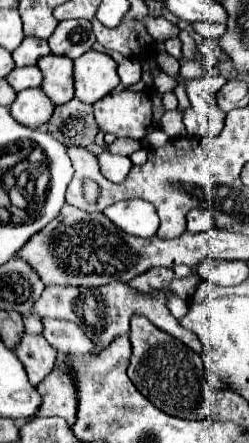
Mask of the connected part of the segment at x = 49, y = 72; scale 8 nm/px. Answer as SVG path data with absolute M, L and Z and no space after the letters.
M43 56L37 62L43 72L41 90L51 98L53 104L65 104L73 98L73 62L65 56Z

